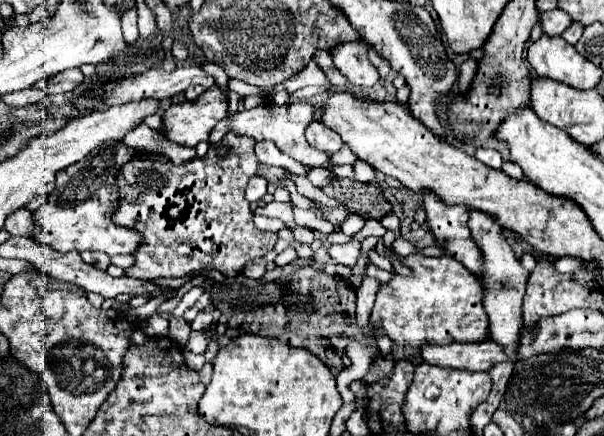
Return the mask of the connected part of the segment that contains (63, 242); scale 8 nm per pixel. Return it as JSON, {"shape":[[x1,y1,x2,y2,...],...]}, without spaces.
{"shape":[[109,140,101,148,89,152,85,160,79,160,77,164,71,164,61,170,57,174,55,190,47,194,47,202,35,212,35,238,47,244,49,248,57,248,59,252,101,250,107,256,135,254,135,250,143,244,141,232,117,226,111,216,119,208,117,174,123,164,141,154,145,152,137,152,125,146,121,140]]}

